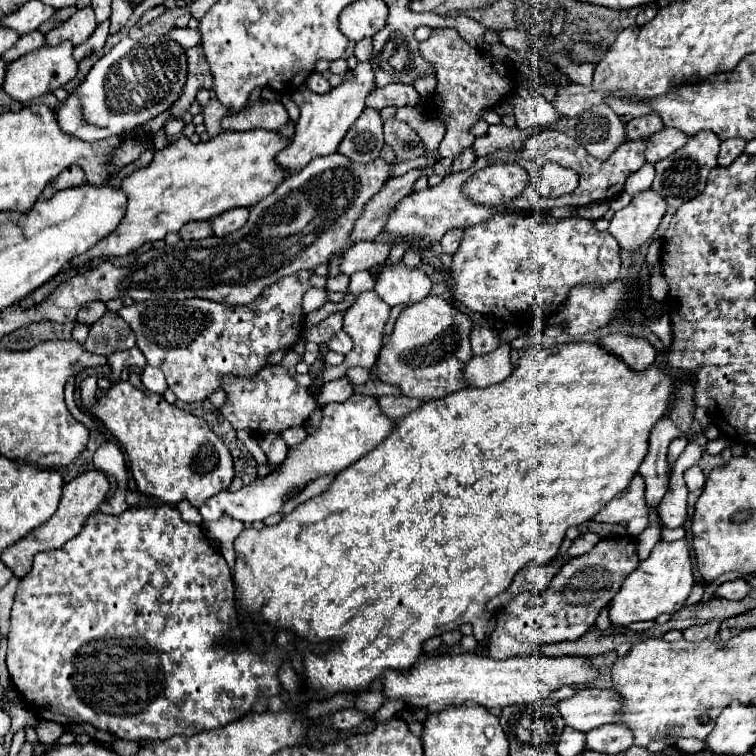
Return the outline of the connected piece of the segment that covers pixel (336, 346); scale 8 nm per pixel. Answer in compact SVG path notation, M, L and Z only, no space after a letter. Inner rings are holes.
M338 331L338 333L332 337L332 341L328 343L328 349L330 349L330 351L342 353L342 355L346 355L352 347L354 347L354 343L352 343L352 339L350 339L344 331Z

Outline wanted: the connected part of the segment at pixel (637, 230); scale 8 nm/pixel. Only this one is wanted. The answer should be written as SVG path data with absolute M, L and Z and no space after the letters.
M652 189L636 195L632 203L616 211L608 231L616 237L624 251L638 251L658 229L666 213L666 201Z

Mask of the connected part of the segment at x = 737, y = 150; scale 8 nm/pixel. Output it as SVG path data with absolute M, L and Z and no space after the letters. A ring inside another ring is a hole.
M728 139L728 141L722 141L720 145L720 153L718 153L718 165L722 167L728 167L746 147L746 141L744 139Z

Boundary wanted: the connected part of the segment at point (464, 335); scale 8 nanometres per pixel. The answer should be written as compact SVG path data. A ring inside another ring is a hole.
M428 295L420 303L406 307L396 319L390 341L382 347L376 367L380 381L398 385L406 397L424 401L442 399L464 389L462 367L472 357L468 343L472 321L442 297Z

